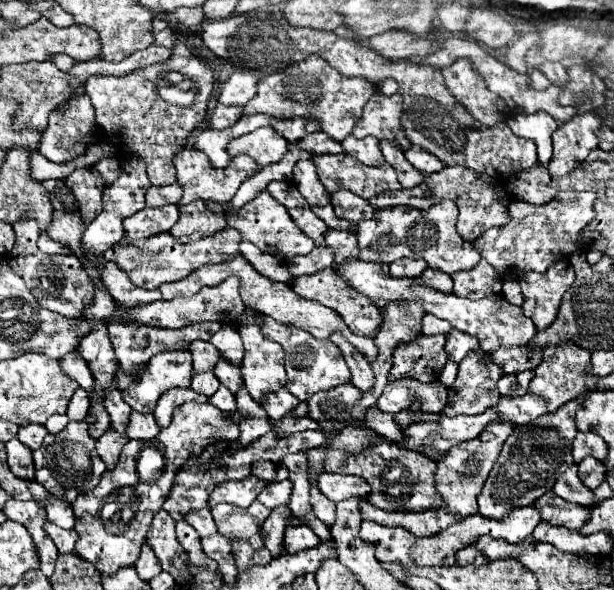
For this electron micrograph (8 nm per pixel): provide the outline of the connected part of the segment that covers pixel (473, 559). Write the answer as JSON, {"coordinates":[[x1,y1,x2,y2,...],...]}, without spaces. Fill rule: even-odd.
{"coordinates":[[466,547,462,551,458,551,458,565,466,565,466,563,472,563,472,565,482,565,482,563,488,563,488,559,476,549,476,547]]}

